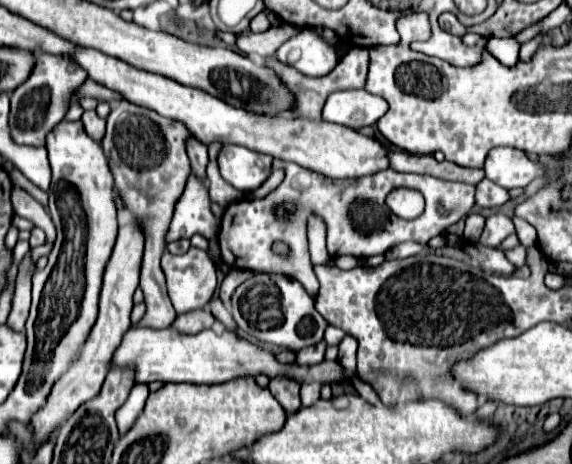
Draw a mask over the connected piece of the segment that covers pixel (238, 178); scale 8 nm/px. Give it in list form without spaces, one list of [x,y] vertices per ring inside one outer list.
[[[224,144],[218,154],[220,176],[236,190],[256,190],[270,174],[272,156],[236,144]]]

